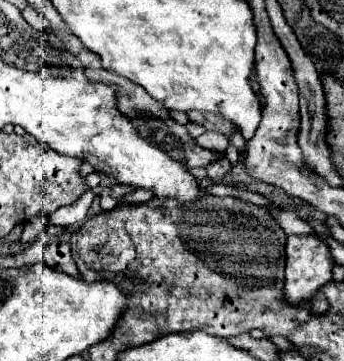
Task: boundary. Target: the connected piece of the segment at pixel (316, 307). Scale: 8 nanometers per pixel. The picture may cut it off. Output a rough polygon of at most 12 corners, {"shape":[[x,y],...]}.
{"shape":[[317,293],[311,299],[311,313],[327,313],[327,297]]}

